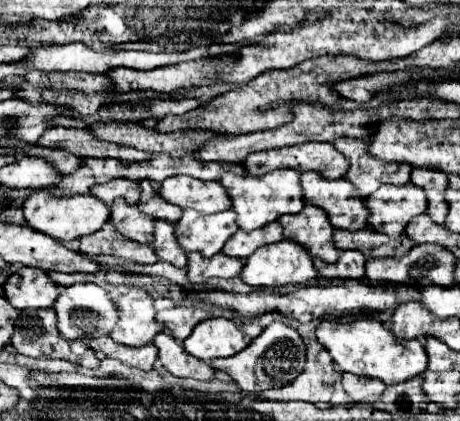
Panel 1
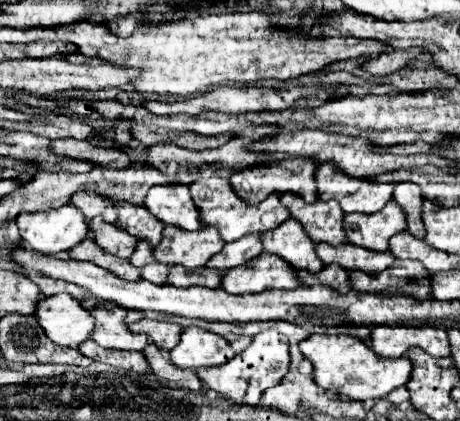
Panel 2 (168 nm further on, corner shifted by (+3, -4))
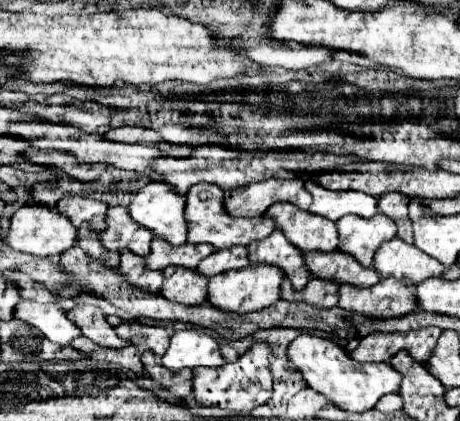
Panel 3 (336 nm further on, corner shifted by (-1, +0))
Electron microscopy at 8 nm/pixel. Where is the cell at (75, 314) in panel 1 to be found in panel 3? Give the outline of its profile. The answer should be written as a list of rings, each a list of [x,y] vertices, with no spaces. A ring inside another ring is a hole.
[[[20,300],[16,304],[14,318],[36,326],[50,342],[68,346],[76,336],[80,336],[80,328],[66,318],[66,314],[58,308],[58,304],[40,304],[32,300]]]

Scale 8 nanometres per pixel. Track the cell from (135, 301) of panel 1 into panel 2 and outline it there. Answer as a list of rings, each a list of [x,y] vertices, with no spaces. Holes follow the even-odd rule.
[[[100,300],[96,304],[96,308],[92,310],[92,316],[96,318],[96,328],[90,338],[104,348],[132,350],[134,346],[138,346],[136,350],[144,350],[144,346],[148,344],[148,336],[132,334],[128,330],[128,324],[124,322],[126,314],[128,314],[128,310],[124,310],[122,306],[116,306],[110,302],[102,304],[102,300]]]

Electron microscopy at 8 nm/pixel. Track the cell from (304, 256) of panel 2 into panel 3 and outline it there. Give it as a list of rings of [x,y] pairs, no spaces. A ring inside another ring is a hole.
[[[274,230],[260,242],[252,242],[248,246],[248,260],[254,266],[270,264],[280,268],[294,290],[302,290],[310,280],[308,270],[304,268],[302,252],[296,250],[280,230]]]

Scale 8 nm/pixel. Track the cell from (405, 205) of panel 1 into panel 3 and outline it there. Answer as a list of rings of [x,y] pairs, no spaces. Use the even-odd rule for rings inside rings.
[[[350,214],[340,218],[336,228],[340,234],[338,250],[356,258],[364,268],[372,266],[372,258],[378,246],[396,236],[396,222],[384,214],[376,214],[372,218]]]

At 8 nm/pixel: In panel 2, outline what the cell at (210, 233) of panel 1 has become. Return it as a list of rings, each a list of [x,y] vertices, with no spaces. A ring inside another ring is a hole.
[[[164,226],[162,242],[156,246],[154,256],[162,264],[182,264],[186,268],[206,266],[206,262],[222,250],[224,242],[220,242],[220,234],[206,226],[196,232],[180,230],[178,226]]]

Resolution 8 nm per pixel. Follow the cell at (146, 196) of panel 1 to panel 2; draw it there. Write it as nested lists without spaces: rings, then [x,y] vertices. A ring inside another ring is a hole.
[[[120,202],[116,224],[120,228],[126,228],[126,232],[130,232],[132,236],[140,240],[148,240],[152,246],[160,244],[164,222],[160,222],[158,218],[152,218],[152,214],[148,214],[148,210],[144,210],[142,206]]]

